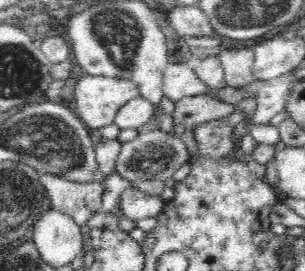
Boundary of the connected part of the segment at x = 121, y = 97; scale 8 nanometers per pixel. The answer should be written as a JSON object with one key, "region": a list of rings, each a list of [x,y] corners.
{"region":[[[83,75],[76,82],[72,104],[77,117],[96,134],[98,129],[115,124],[117,112],[139,95],[133,80]]]}

